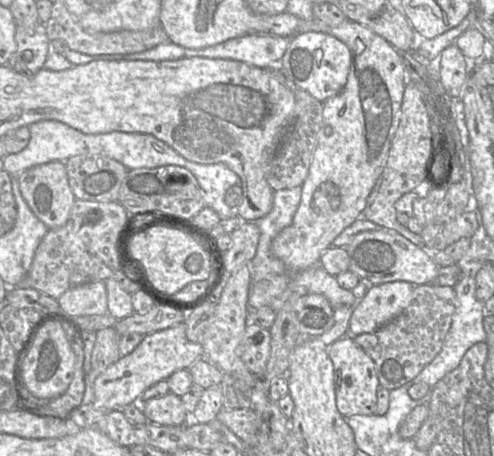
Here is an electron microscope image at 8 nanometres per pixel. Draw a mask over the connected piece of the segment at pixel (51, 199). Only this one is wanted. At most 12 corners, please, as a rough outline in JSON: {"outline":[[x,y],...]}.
{"outline":[[65,161],[21,172],[23,199],[48,229],[67,222],[76,197]]}

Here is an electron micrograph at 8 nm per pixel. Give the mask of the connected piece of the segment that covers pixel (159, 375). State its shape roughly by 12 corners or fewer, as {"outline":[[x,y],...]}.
{"outline":[[184,323],[147,334],[94,381],[105,411],[202,356]]}

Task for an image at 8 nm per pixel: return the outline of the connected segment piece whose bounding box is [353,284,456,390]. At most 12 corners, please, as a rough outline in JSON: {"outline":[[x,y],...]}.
{"outline":[[414,286],[407,307],[353,337],[380,386],[399,388],[440,352],[454,287]]}

